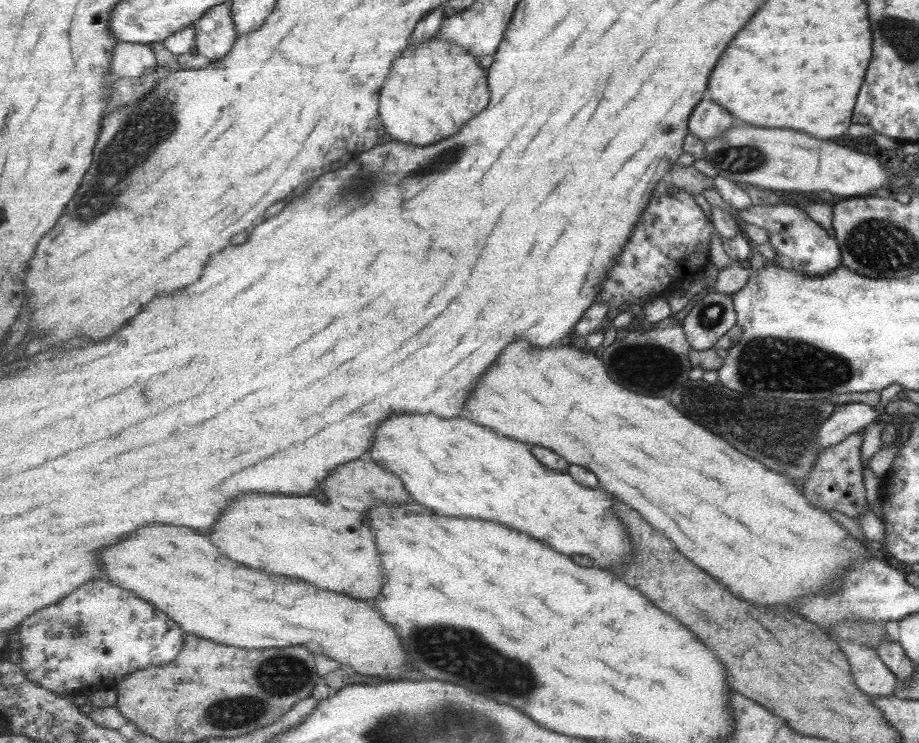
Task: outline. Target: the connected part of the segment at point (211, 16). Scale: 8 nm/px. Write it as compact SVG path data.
M231 2L213 7L194 25L197 29L196 50L209 62L224 60L241 36L232 16Z

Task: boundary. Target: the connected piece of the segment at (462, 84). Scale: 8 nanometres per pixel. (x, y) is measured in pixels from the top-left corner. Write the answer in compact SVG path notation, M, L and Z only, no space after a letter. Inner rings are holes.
M442 34L427 44L411 44L395 61L394 69L381 91L380 115L385 131L394 140L423 147L455 136L467 122L471 122L491 103L492 92L488 73L479 61L477 62L477 57L475 60L475 56L467 52L466 48L442 38Z

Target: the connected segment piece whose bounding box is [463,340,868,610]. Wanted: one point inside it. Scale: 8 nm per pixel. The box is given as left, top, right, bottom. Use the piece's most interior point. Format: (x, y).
(754, 530)

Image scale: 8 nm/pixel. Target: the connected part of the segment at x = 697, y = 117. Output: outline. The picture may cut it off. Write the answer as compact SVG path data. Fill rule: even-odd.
M703 100L691 115L690 132L705 142L725 135L733 124L735 118L723 106L711 100Z

